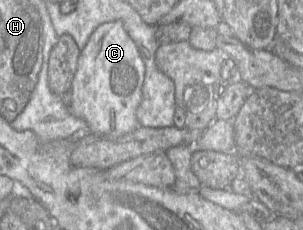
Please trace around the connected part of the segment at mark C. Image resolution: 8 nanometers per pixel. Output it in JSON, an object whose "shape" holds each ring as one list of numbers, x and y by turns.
{"shape":[[121,21,100,24,80,51,71,86,71,113,86,122,91,134,121,136,140,126,136,110,142,99,145,65]]}

